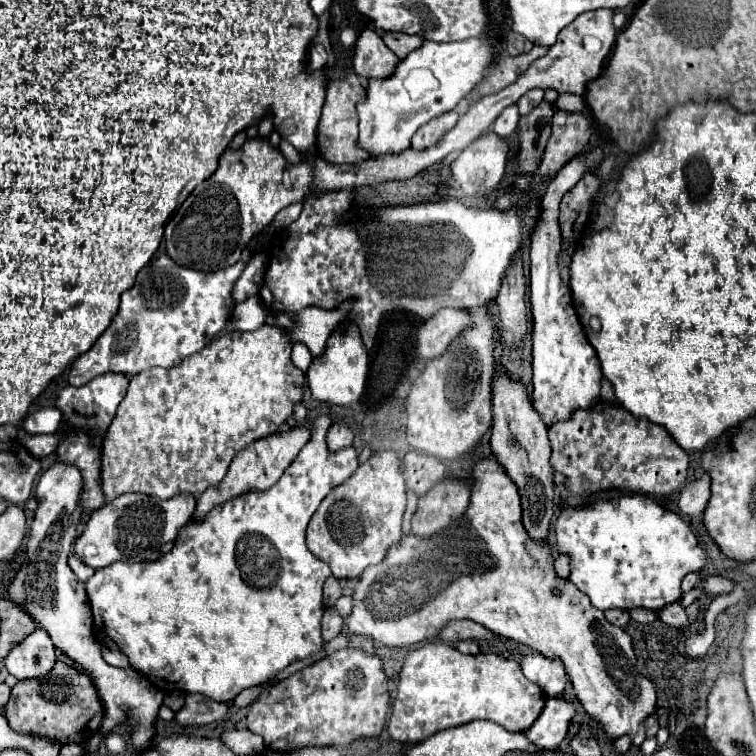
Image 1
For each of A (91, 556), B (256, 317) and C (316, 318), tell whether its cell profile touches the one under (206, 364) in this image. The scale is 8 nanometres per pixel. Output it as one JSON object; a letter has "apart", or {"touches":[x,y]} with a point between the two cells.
{"A":{"touches":[153,495]},"B":{"touches":[248,330]},"C":{"touches":[282,330]}}

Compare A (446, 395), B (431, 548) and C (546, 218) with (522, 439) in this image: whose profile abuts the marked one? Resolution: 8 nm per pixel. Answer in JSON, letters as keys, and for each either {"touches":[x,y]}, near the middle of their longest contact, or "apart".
{"A":{"touches":[492,401]},"B":{"touches":[520,500]},"C":{"touches":[538,414]}}

